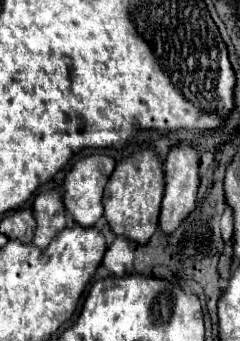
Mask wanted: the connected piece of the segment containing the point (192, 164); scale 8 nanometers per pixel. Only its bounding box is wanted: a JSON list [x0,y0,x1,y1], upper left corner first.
[160,144,198,236]

